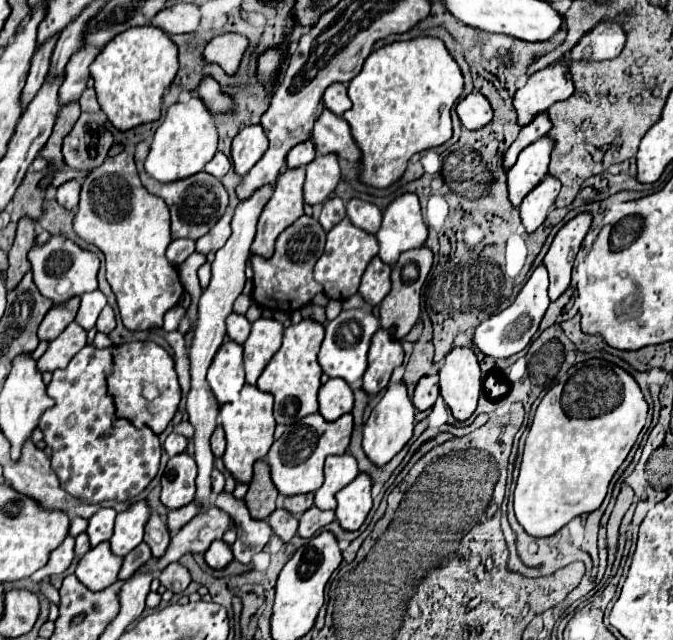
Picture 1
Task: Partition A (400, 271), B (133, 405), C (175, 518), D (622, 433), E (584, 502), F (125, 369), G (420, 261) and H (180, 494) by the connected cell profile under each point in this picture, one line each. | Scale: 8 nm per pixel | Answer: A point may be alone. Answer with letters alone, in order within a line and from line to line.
A G
B F
C
D E
H

